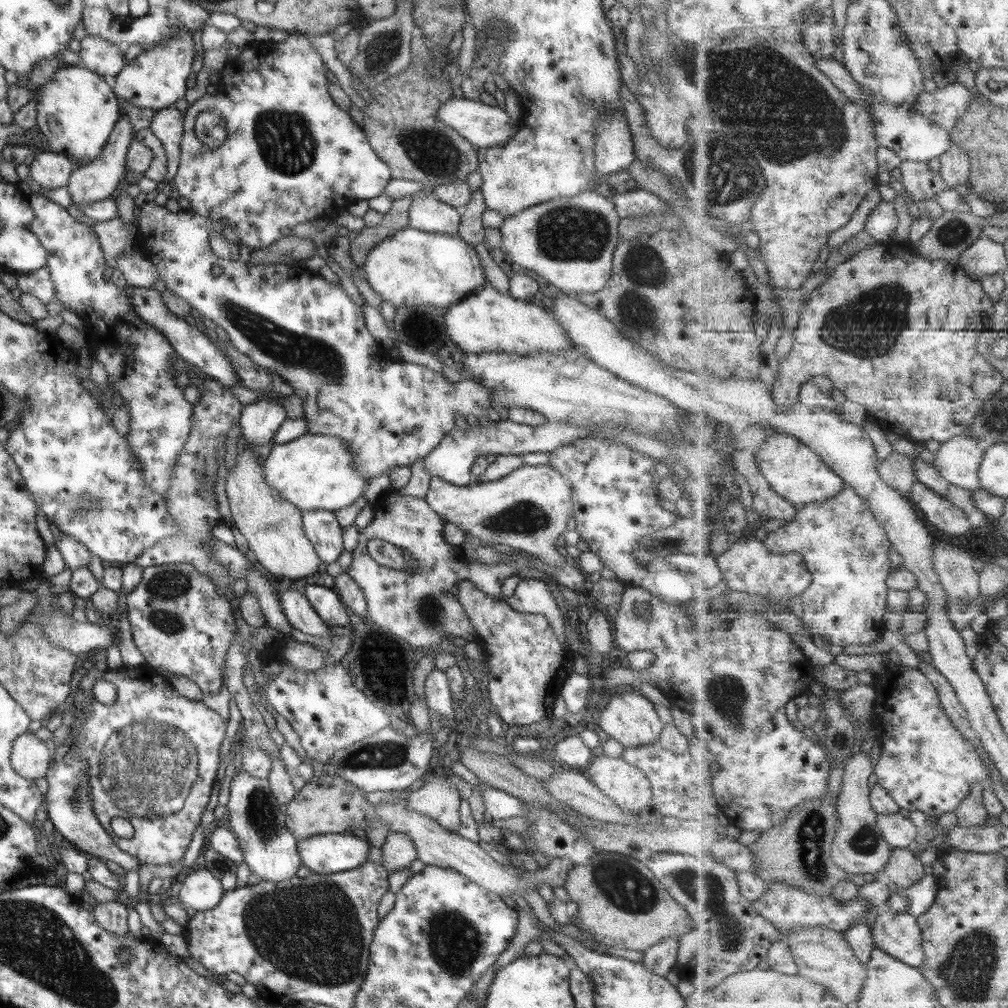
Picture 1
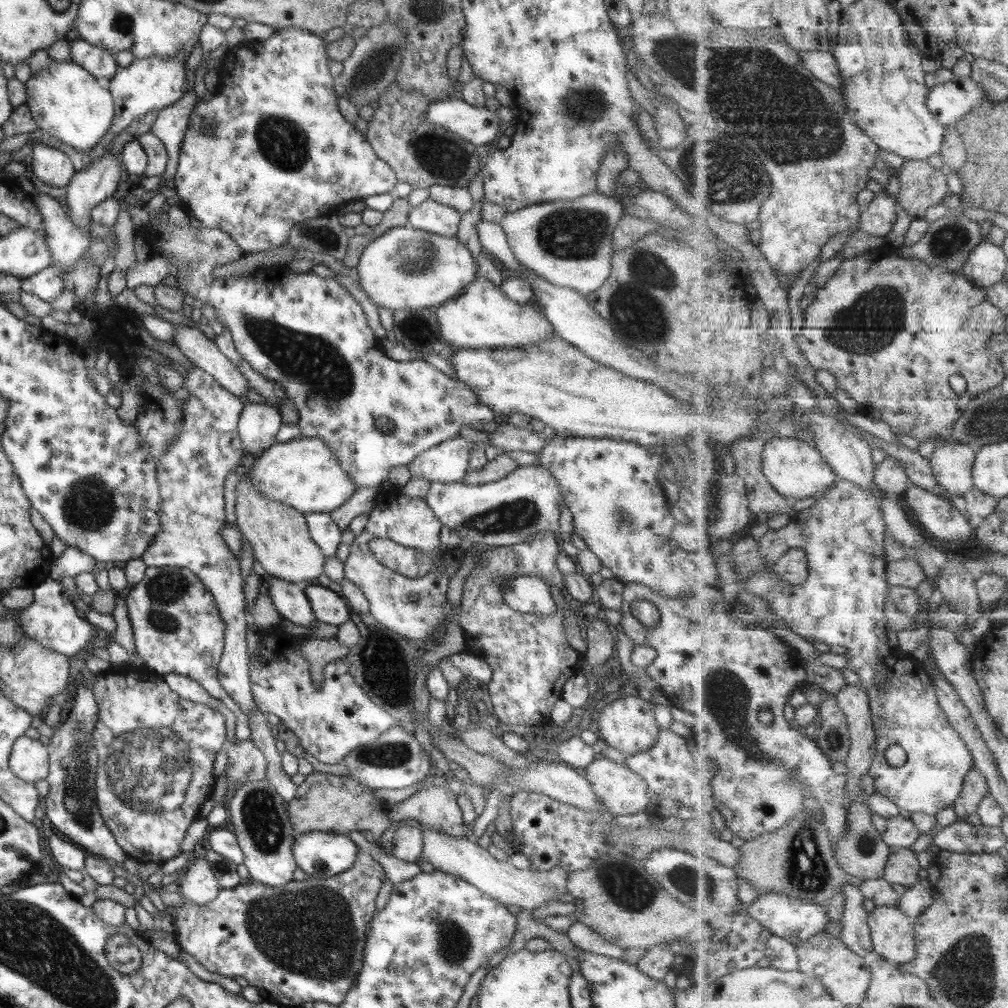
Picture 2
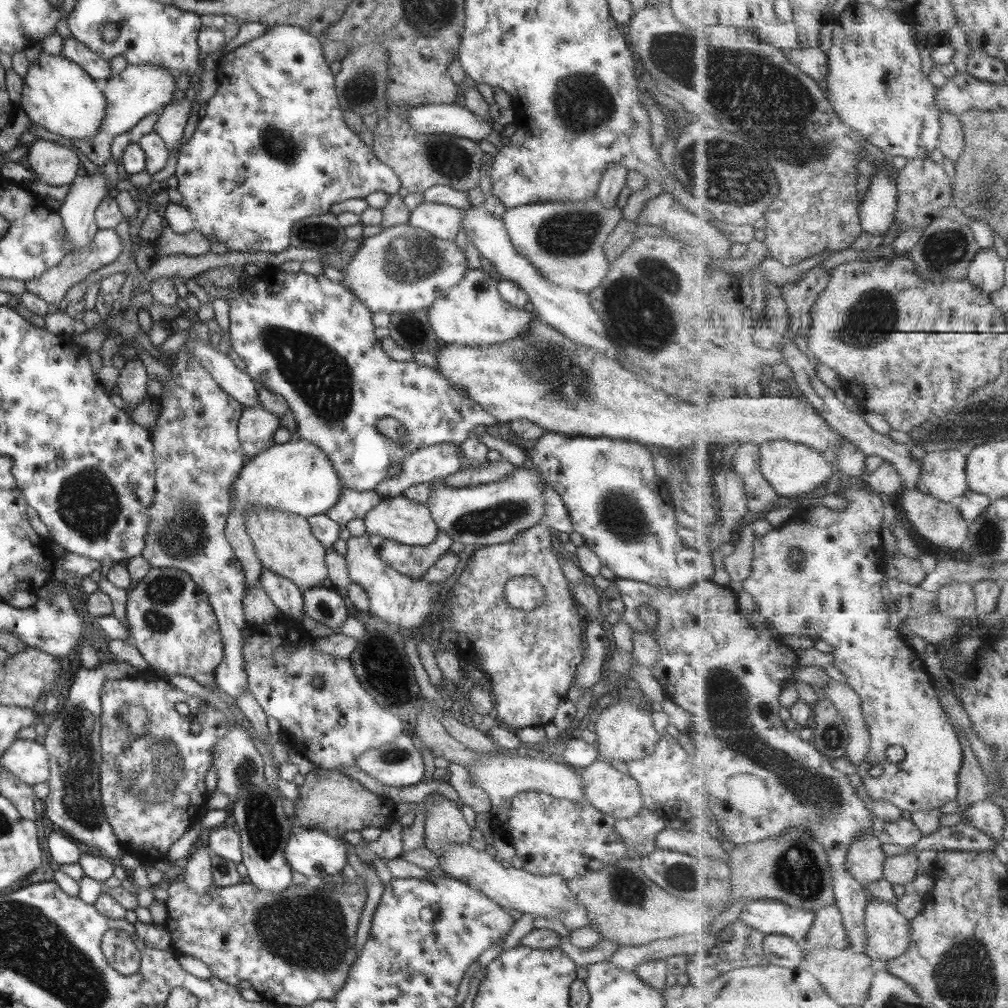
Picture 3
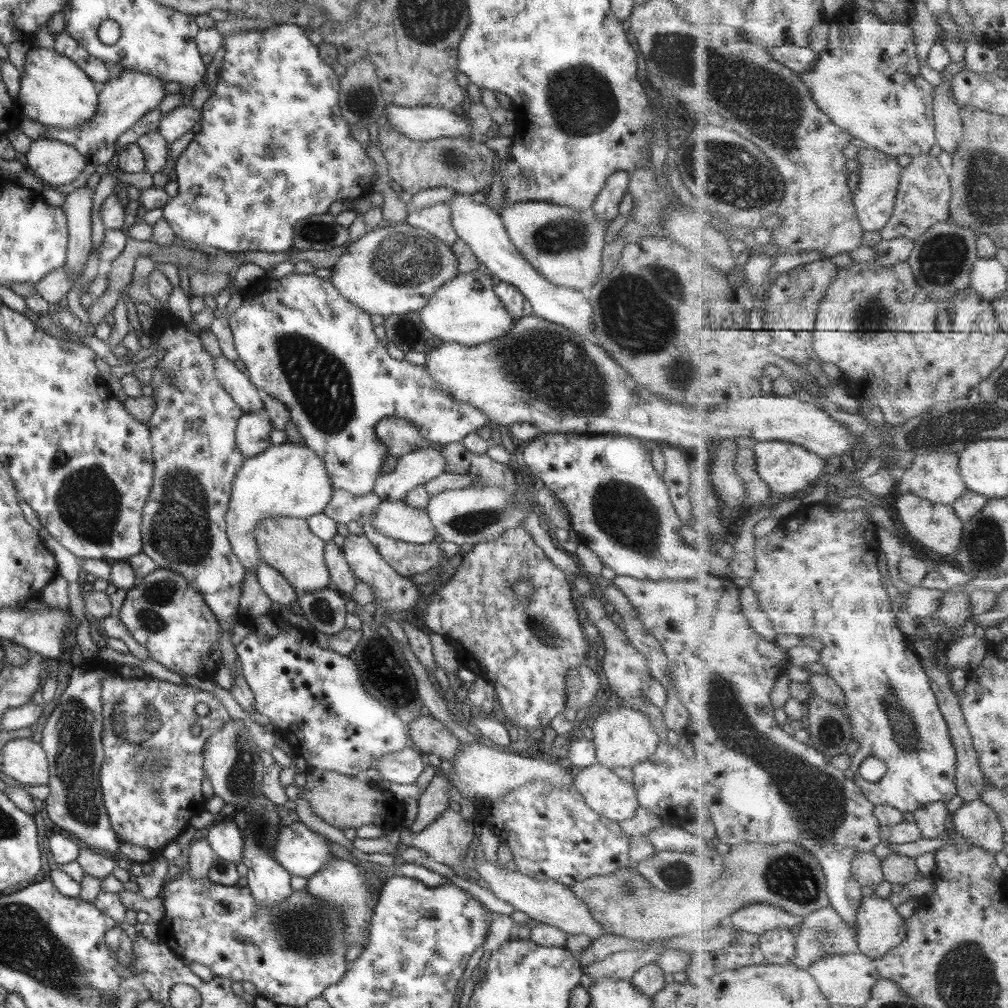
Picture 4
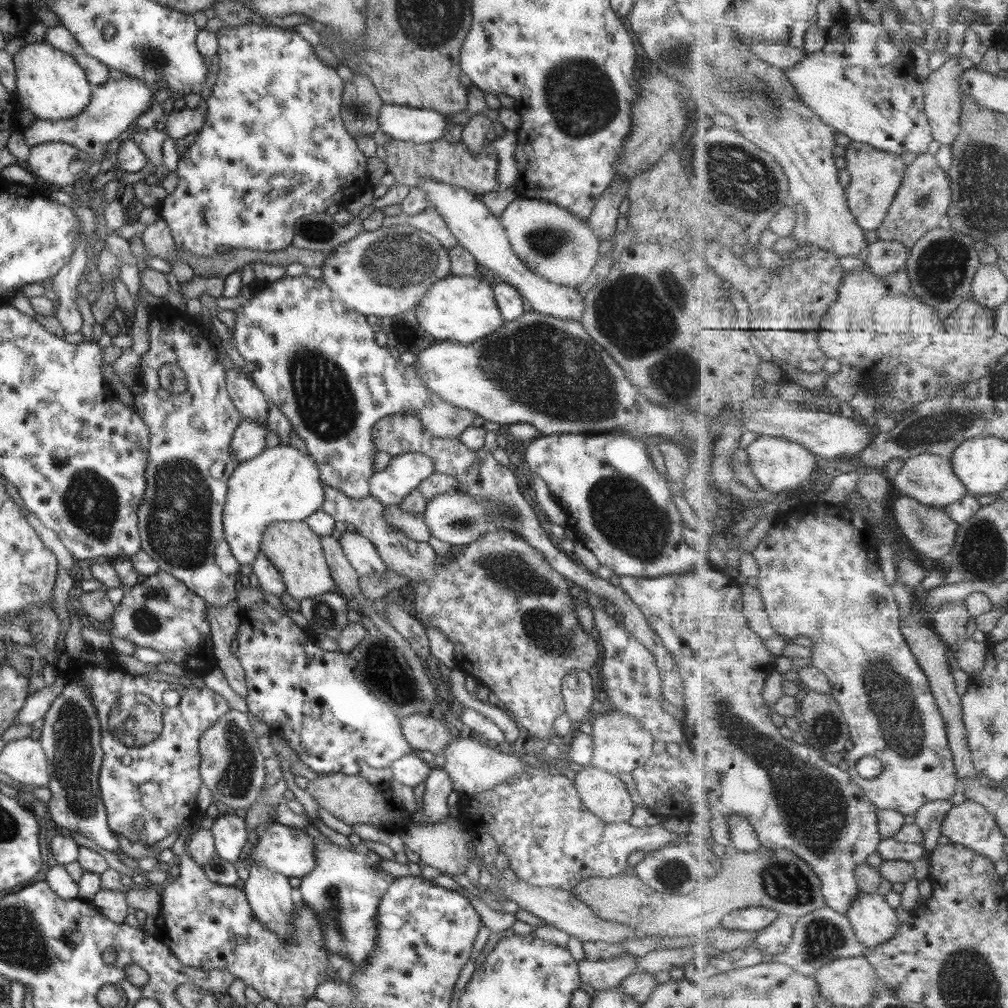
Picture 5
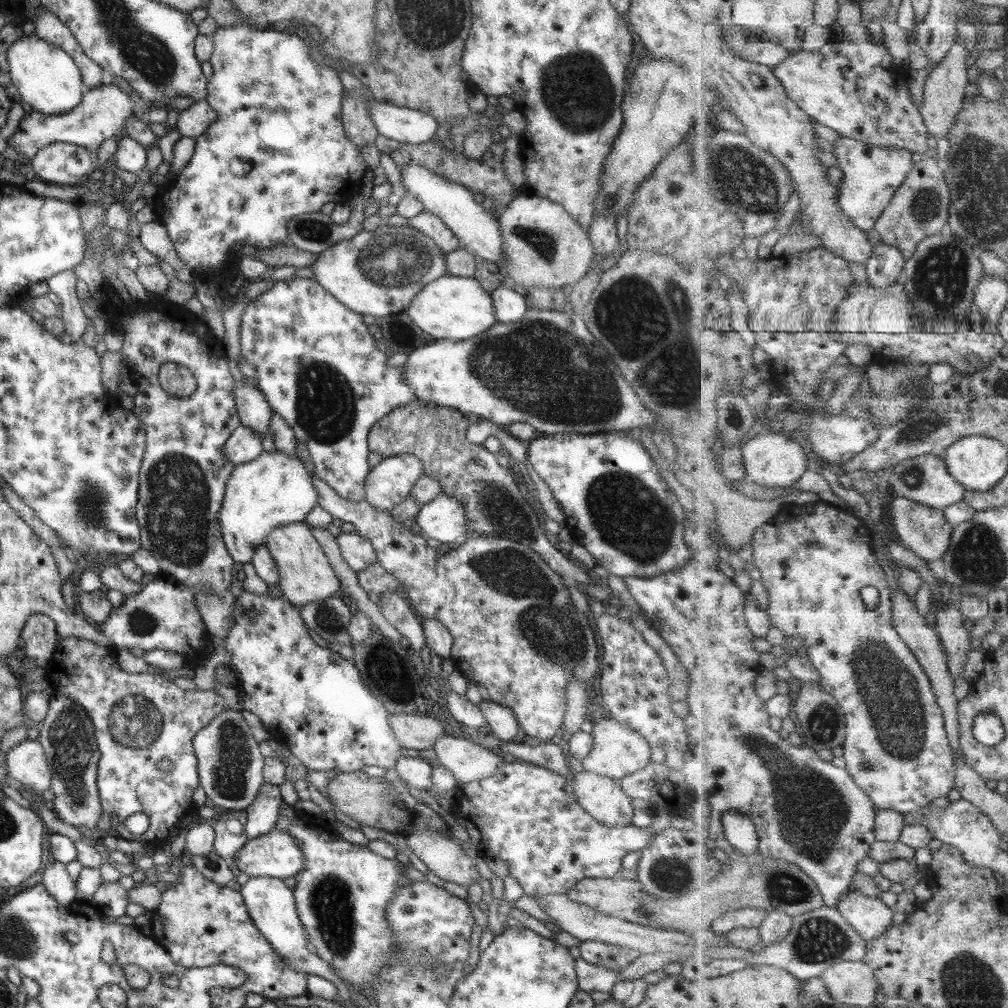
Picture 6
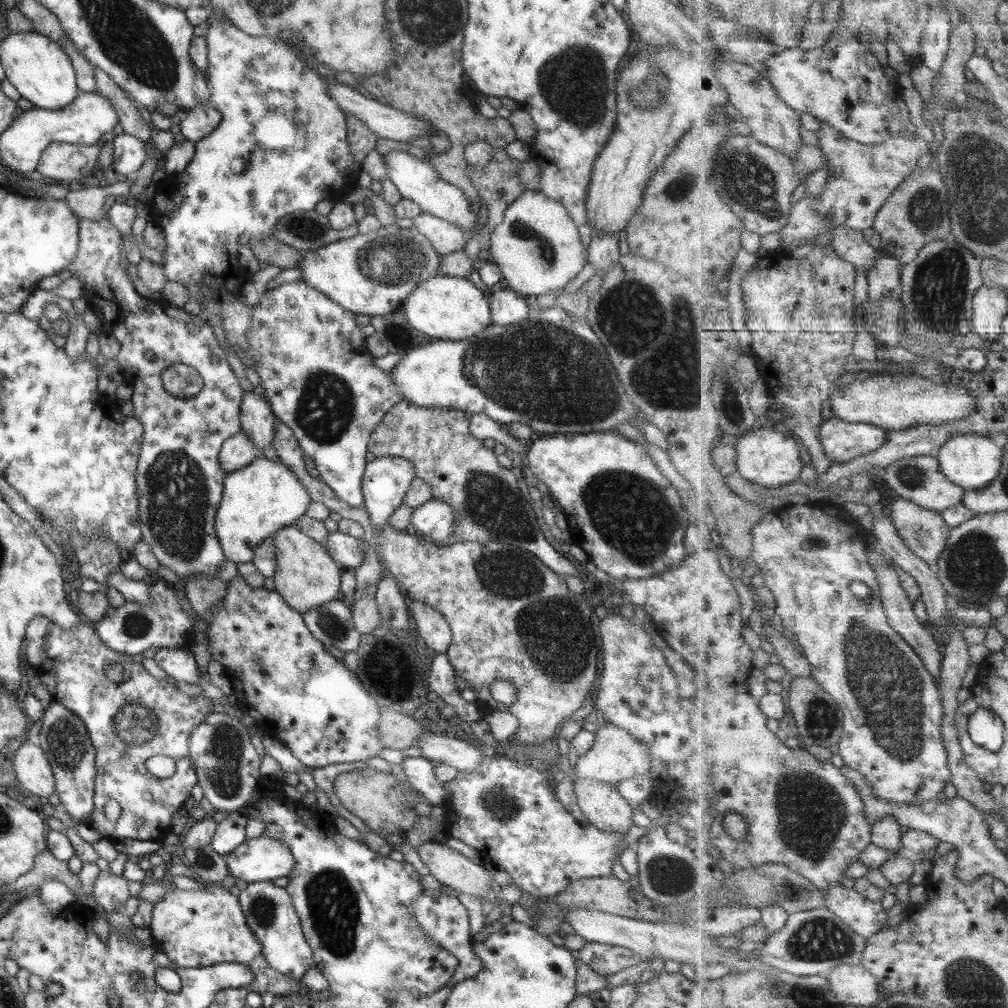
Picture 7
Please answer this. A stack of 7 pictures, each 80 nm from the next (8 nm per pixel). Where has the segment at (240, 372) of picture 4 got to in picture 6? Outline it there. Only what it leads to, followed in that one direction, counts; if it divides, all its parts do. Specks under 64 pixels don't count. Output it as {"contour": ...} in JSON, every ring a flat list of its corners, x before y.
{"contour":[[234,381,234,399,236,413,243,427,257,433,263,439,268,433,271,407,262,392,249,381]]}

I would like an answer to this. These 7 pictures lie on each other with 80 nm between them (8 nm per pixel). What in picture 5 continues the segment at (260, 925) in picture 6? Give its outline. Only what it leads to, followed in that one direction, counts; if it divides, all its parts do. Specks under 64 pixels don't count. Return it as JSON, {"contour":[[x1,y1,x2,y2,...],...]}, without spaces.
{"contour":[[252,862,249,868,247,879,243,883,242,891,245,893,247,905,249,905,250,913,261,923,261,927,267,931,271,931,279,941,285,941,291,937,293,926,291,926,291,913,295,906,291,899,291,886,287,882,288,878,271,871,266,866,258,866,256,862]]}

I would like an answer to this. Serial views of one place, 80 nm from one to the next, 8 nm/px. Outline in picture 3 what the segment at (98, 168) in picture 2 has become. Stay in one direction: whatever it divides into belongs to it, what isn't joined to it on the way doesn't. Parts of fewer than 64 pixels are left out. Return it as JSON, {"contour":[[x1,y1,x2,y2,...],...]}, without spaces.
{"contour":[[101,168,97,173,76,175,70,182,57,213,64,224,64,234,70,242,71,252,85,248,98,232,94,212,101,199,110,193,104,186]]}

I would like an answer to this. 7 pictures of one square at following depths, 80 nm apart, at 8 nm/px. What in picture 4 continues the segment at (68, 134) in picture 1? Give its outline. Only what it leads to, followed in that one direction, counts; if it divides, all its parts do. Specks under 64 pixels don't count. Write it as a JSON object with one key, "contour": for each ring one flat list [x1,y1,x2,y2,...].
{"contour":[[33,47,24,54,20,71,20,88,15,98,21,114,41,125,57,129,74,129,94,115,97,104,93,82,64,54,53,49]]}

